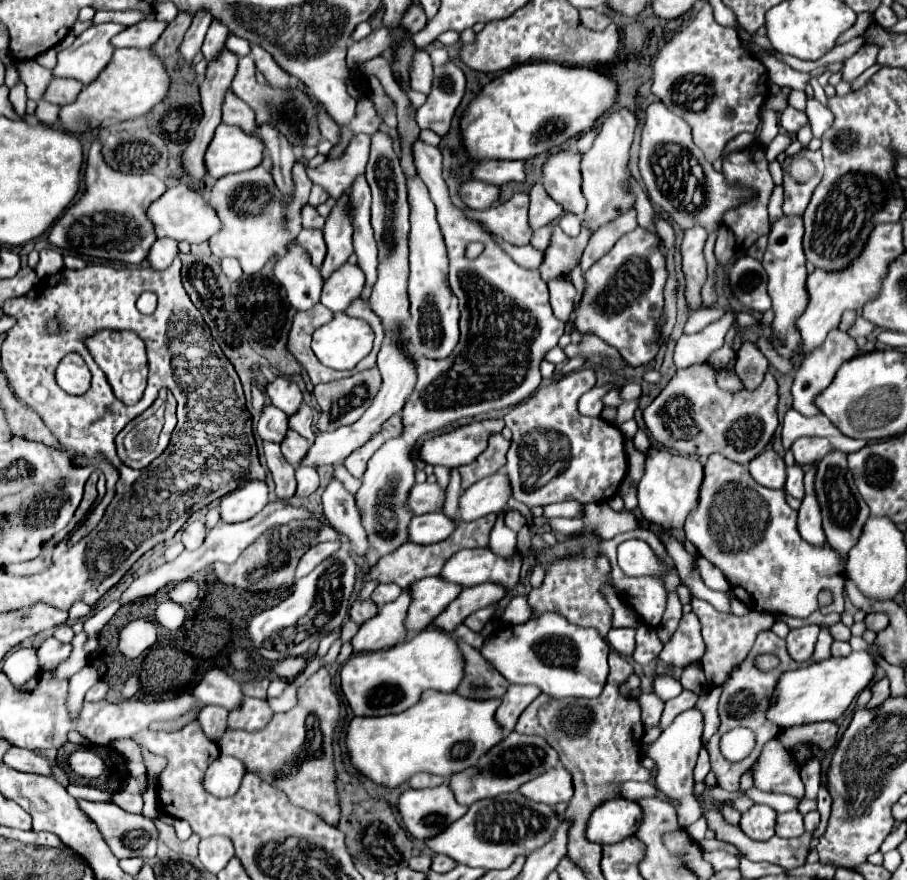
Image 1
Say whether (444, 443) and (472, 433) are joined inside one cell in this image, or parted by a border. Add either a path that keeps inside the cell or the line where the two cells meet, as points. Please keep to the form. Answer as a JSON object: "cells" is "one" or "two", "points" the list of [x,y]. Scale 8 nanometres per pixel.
{"cells":"one","points":[[457,436]]}

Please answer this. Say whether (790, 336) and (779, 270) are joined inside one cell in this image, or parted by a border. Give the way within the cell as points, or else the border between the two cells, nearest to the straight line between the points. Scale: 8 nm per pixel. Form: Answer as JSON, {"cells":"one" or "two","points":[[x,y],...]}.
{"cells":"one","points":[[779,290]]}

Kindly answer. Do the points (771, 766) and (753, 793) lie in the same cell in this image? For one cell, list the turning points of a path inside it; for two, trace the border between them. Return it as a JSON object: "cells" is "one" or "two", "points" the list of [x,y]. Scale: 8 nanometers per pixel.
{"cells":"two","points":[[754,787],[758,788],[759,790],[762,790],[763,792],[787,794],[789,796],[792,796],[793,798],[801,799]]}

